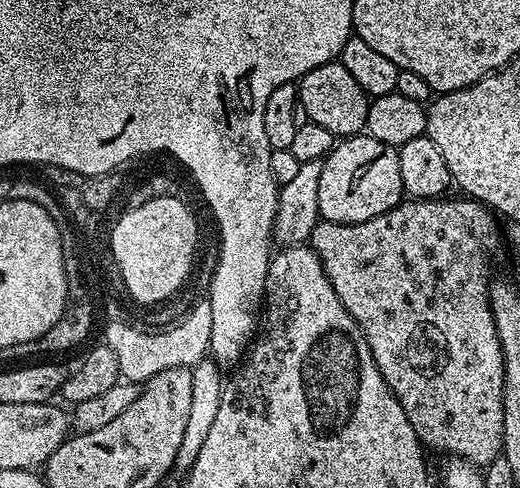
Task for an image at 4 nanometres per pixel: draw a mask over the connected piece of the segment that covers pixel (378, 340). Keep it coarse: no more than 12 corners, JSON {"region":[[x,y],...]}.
{"region":[[495,212],[308,240],[423,448],[502,454]]}

